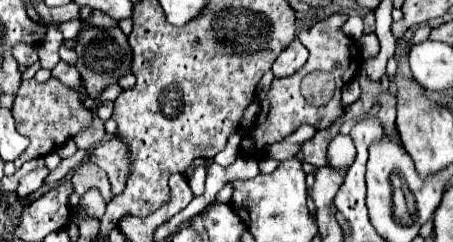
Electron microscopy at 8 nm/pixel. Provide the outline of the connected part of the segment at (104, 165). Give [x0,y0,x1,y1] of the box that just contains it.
[89,139,129,195]

